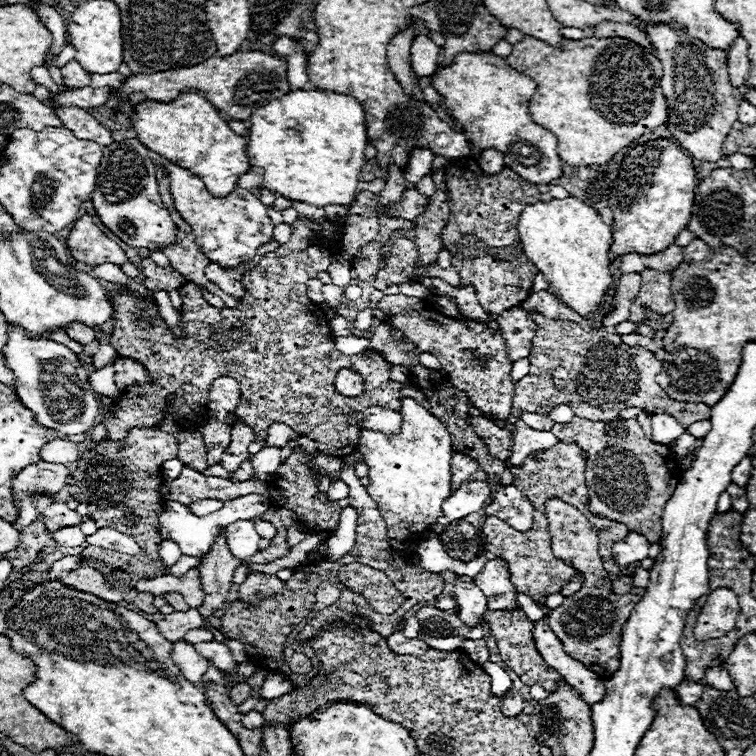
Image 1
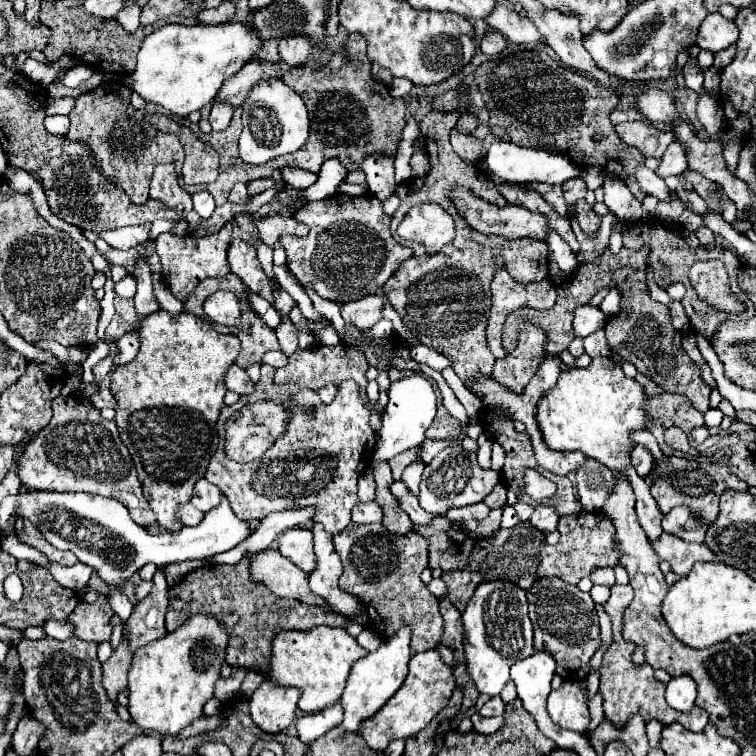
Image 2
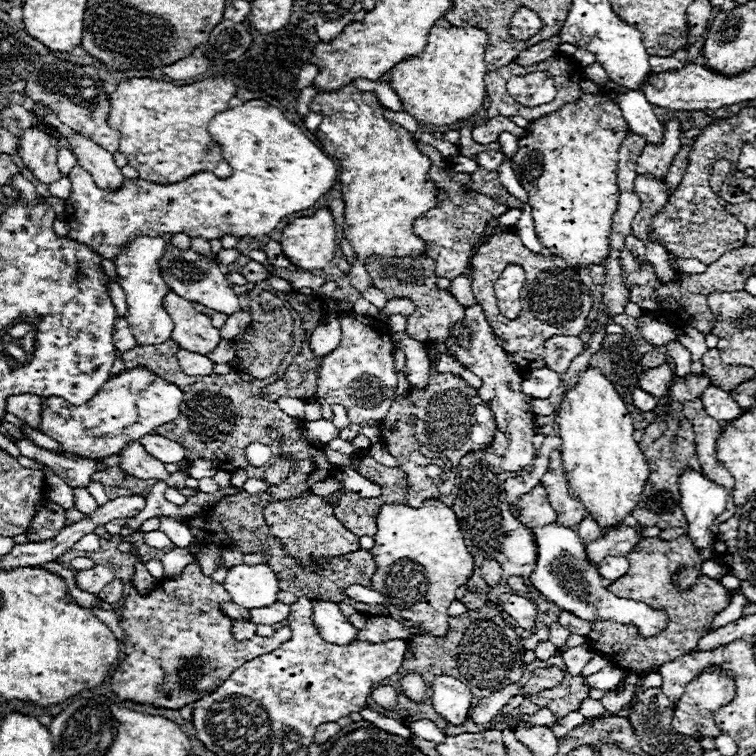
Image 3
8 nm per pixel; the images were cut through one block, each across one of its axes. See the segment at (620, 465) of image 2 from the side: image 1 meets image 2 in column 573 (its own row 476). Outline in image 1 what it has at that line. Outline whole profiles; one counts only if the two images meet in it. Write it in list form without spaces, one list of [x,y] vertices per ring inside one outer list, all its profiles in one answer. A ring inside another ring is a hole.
[[[414,398],[402,400],[402,432],[386,436],[382,432],[366,430],[360,436],[358,452],[364,454],[370,468],[372,484],[366,486],[372,500],[378,504],[388,526],[388,538],[408,540],[432,526],[442,514],[442,502],[452,494],[450,490],[450,458],[452,442],[446,426],[422,408]]]

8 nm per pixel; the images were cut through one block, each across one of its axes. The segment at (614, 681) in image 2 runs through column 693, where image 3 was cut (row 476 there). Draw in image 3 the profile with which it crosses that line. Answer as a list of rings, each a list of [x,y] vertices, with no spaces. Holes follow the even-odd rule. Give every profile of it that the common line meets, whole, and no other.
[[[694,400],[694,402],[684,402],[680,406],[682,414],[690,420],[690,424],[694,424],[694,440],[696,440],[696,456],[698,456],[698,462],[702,466],[702,470],[708,474],[708,478],[712,478],[714,482],[718,482],[720,486],[726,486],[728,490],[728,504],[726,504],[726,510],[722,514],[718,514],[714,518],[714,524],[720,524],[720,522],[726,522],[728,518],[734,516],[734,510],[736,510],[736,504],[732,502],[732,486],[734,486],[734,480],[730,476],[730,472],[718,462],[716,458],[716,440],[720,436],[720,428],[722,428],[722,422],[716,420],[716,418],[710,418],[706,412],[704,412],[704,406],[700,400]]]

